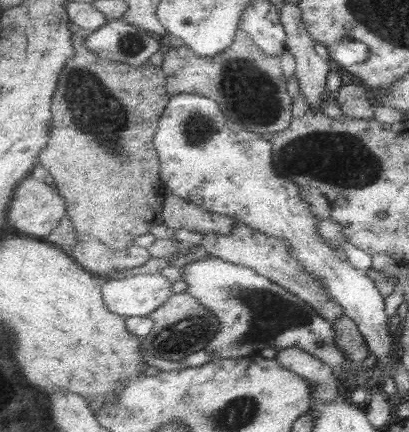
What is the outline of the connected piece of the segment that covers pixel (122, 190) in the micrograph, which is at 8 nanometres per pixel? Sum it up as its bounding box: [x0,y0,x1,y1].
[38,22,171,251]

